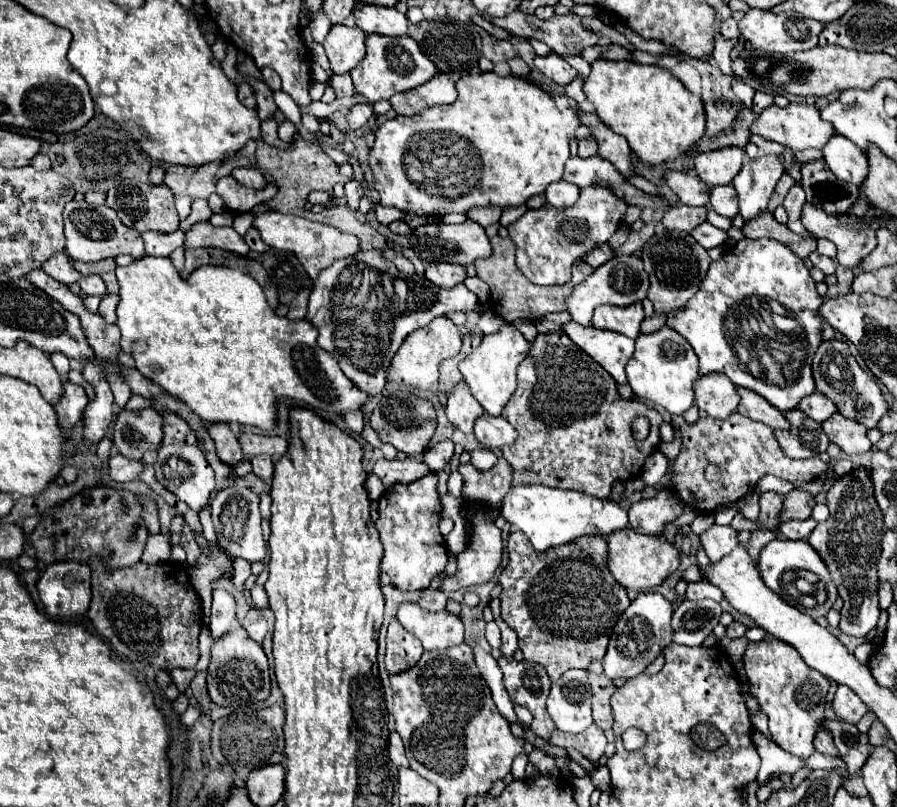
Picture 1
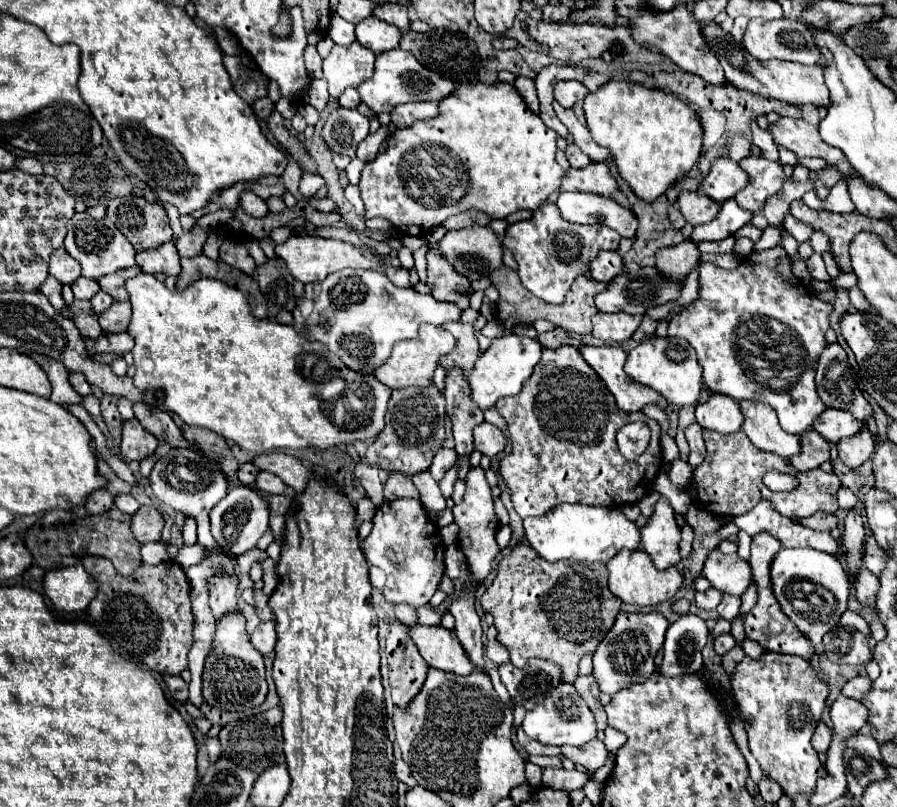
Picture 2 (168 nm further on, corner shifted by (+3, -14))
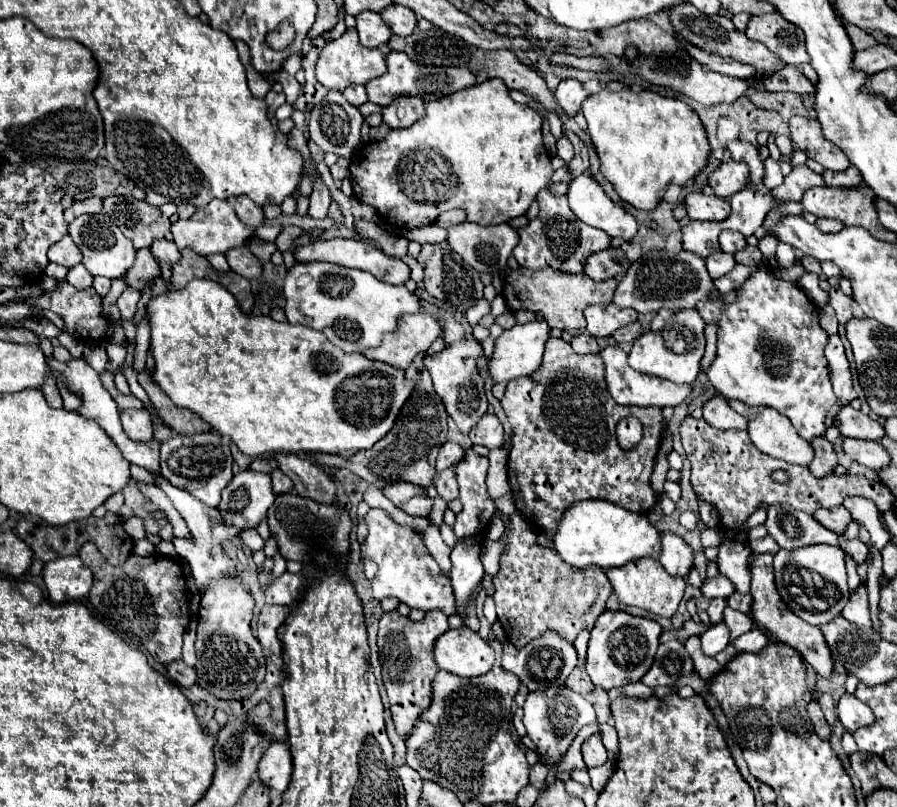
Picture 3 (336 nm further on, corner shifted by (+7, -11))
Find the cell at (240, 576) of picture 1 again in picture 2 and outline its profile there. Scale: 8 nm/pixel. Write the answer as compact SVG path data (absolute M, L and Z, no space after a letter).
M255 547L254 549L247 551L244 555L238 557L236 561L240 572L249 572L252 564L261 559L260 556L266 556L267 558L266 550L260 550Z

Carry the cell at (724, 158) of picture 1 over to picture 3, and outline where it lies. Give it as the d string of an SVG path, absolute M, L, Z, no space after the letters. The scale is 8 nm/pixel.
M728 160L716 172L710 174L708 184L712 186L716 196L732 198L736 192L740 192L748 186L748 176L750 176L750 170L744 162Z

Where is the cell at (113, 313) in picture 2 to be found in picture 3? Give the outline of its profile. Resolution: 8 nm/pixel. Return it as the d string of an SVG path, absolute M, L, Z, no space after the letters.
M126 288L126 290L120 294L120 298L118 298L118 308L120 308L120 314L122 314L124 320L130 320L130 318L136 314L140 294L142 294L142 292L136 290L136 288Z

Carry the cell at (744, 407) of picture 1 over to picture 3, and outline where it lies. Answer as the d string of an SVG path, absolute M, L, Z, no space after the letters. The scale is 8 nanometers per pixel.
M728 400L730 408L736 410L738 414L746 416L748 418L748 432L750 432L750 438L754 442L754 446L772 456L772 458L780 458L780 460L786 460L790 464L800 464L800 466L808 466L814 458L814 450L810 446L810 442L806 442L804 438L800 438L800 434L796 432L796 428L790 424L790 420L786 416L780 416L776 410L772 408L760 408L760 406L748 406L744 402L738 402L738 400Z

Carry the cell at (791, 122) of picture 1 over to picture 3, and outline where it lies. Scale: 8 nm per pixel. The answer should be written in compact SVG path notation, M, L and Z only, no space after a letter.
M794 116L790 120L790 136L796 148L806 152L808 158L820 162L824 168L844 170L850 166L850 160L844 156L844 152L840 152L840 148L836 148L836 144L824 136L818 120Z

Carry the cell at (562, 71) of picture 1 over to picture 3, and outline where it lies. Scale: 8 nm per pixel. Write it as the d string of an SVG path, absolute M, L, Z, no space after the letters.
M562 80L554 92L560 108L568 114L568 116L576 116L582 102L590 96L590 92L576 80Z

